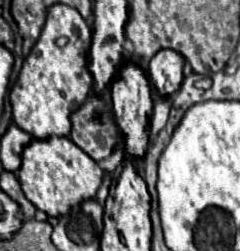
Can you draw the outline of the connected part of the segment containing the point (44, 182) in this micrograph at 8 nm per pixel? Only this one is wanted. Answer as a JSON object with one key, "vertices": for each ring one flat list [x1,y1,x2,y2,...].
{"vertices":[[50,136,44,140,34,138,24,148,22,166,18,170,24,196,48,216,62,216,66,210,70,210,70,206,76,206,86,198,94,198,102,178,102,168,86,152,78,150,78,146,74,146,74,142,70,142,66,136]]}

